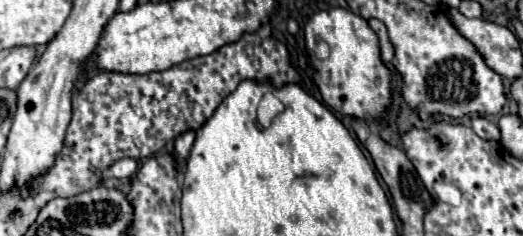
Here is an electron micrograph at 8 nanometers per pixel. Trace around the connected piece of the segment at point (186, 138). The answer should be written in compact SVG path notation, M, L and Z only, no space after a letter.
M194 131L182 133L182 135L174 141L174 153L176 153L178 157L186 159L188 153L190 153L190 149L192 149L192 143L194 143Z

